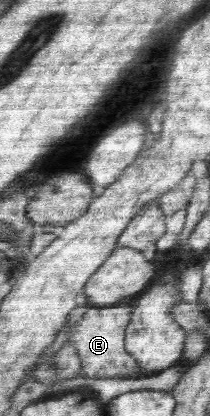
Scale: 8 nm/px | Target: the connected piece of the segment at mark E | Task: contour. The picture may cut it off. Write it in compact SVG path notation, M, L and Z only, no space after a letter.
M108 305L107 307L90 307L81 317L82 320L78 324L74 324L74 328L64 328L60 332L60 336L44 350L42 357L36 362L36 366L44 361L47 361L58 349L61 349L62 344L66 340L72 339L78 351L78 357L82 361L82 370L76 374L88 378L103 379L103 378L122 378L134 379L153 376L152 372L143 372L143 370L135 362L134 358L126 352L125 330L131 319L133 306L118 306Z

